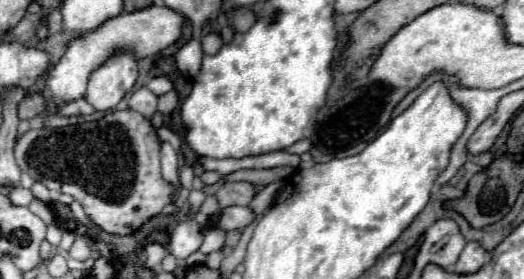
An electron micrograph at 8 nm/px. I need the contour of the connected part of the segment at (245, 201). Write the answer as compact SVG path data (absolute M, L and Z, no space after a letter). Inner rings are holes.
M240 181L240 183L224 183L218 189L216 199L220 207L232 207L232 205L250 205L254 195L256 195L256 187L252 183Z

